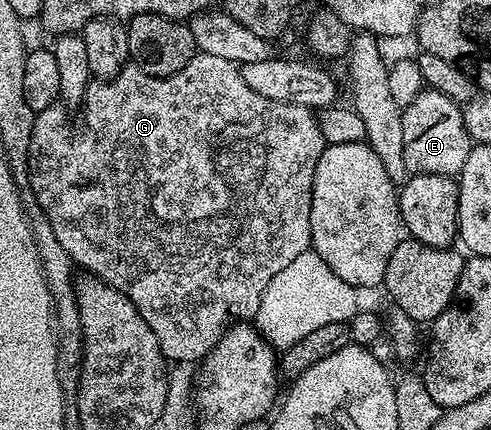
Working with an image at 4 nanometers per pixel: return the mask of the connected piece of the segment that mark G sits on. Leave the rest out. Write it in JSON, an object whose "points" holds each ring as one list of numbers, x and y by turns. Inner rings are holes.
{"points":[[200,51,193,56,191,63,187,63,187,67,183,67,183,71,170,77,152,77,130,63,118,77,90,80,87,97,93,101,113,101,113,110,104,109,101,105,87,110,85,126,78,133,69,126,60,108,44,109,34,116,33,142,29,148,27,169,33,193,41,204,38,205,40,212,45,214,55,231,55,239,63,243,63,251,67,251,74,263,80,268,82,265,92,276,131,299,139,315,143,315,147,327,155,331,155,339,159,339,166,362,200,363,225,333,231,321,229,313,234,313,237,319,256,318,263,291,267,291,267,283,271,283,271,279,275,279,275,275,279,275,279,271,283,271,283,267,289,266,297,256,310,252,312,183,316,164,326,148,321,122,314,110,302,105,279,103,259,95,259,91,251,91,244,72,234,62]]}

